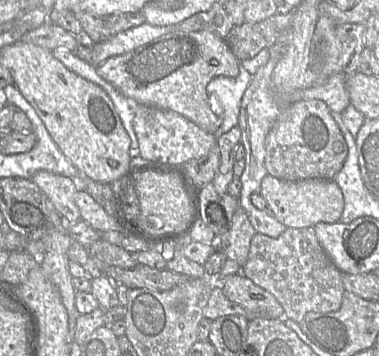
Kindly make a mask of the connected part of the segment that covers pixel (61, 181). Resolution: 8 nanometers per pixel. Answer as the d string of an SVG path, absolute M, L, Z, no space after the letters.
M42 170L35 173L31 180L45 193L67 225L81 220L75 203L77 188L71 178Z

